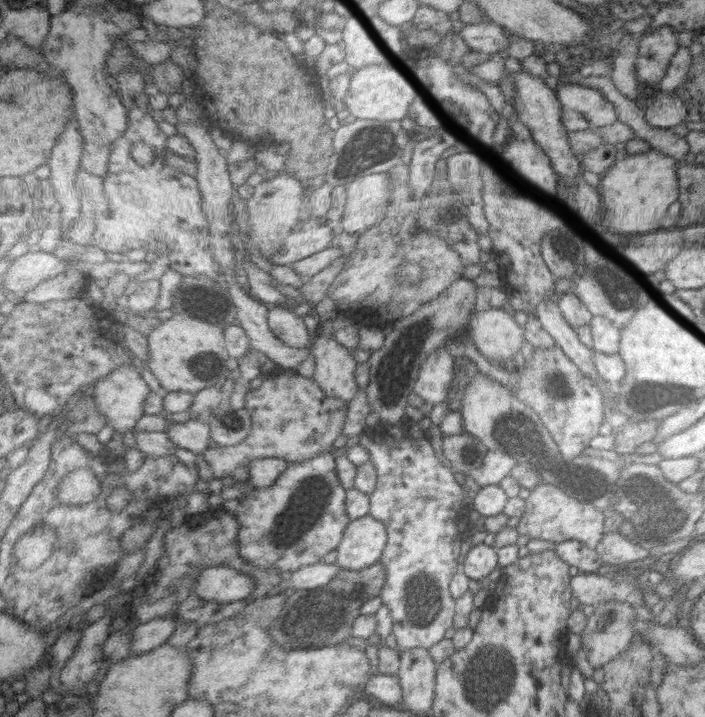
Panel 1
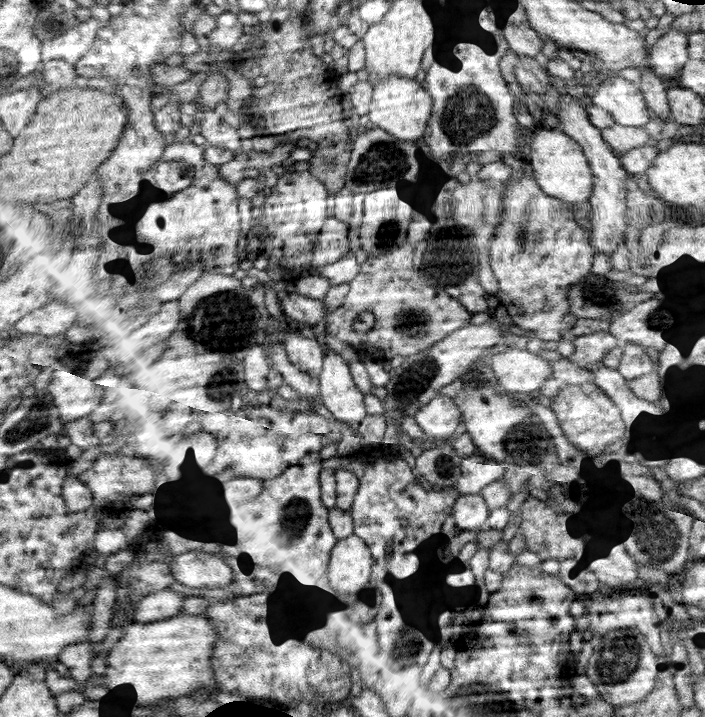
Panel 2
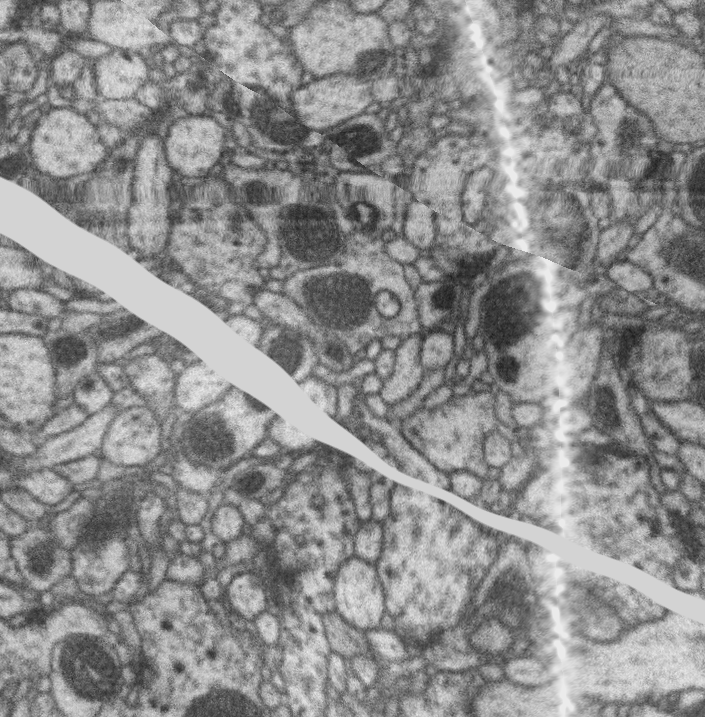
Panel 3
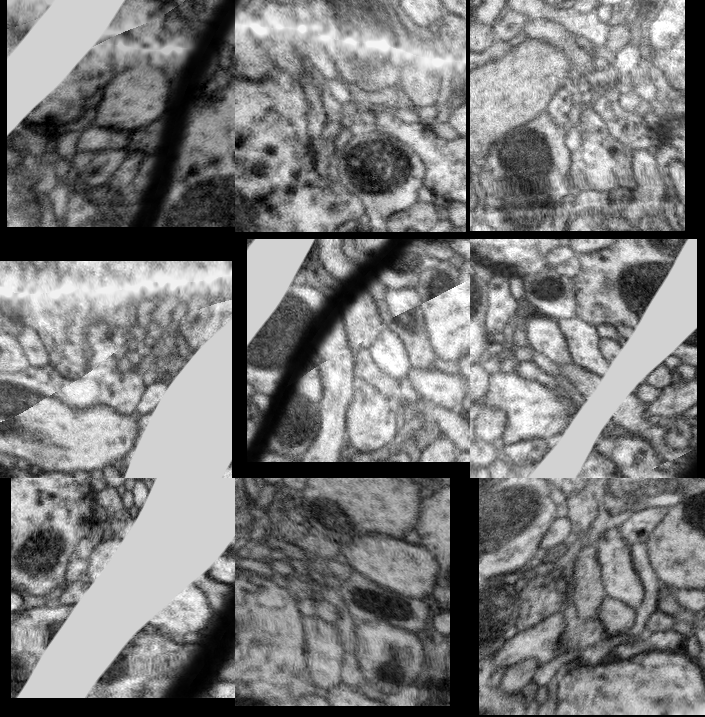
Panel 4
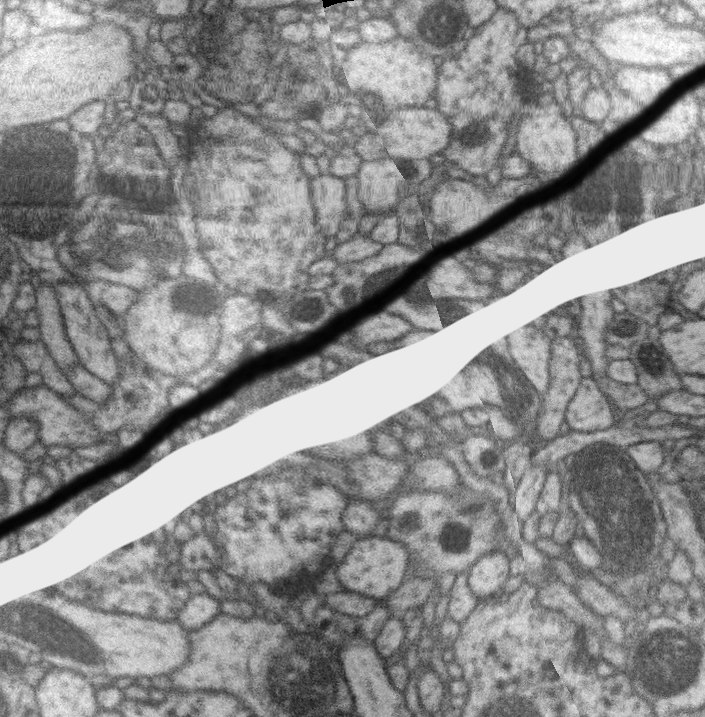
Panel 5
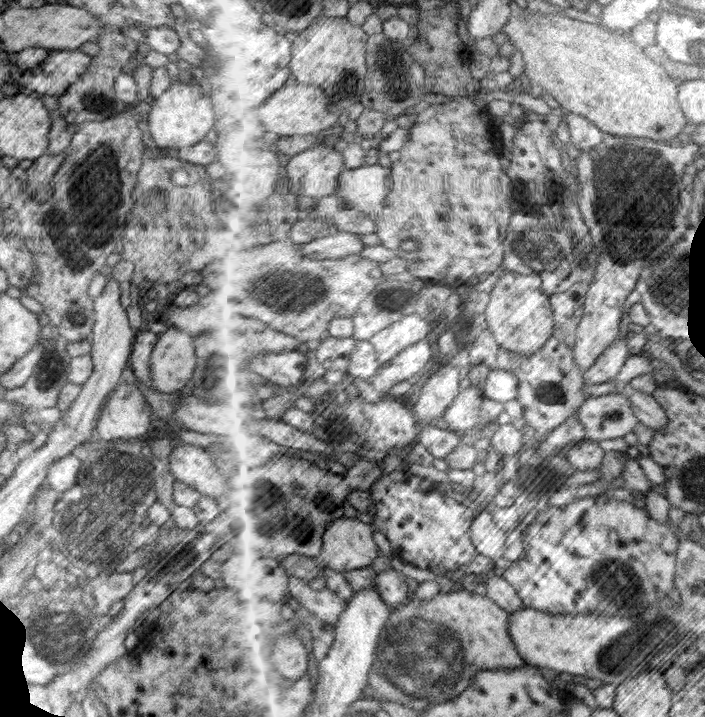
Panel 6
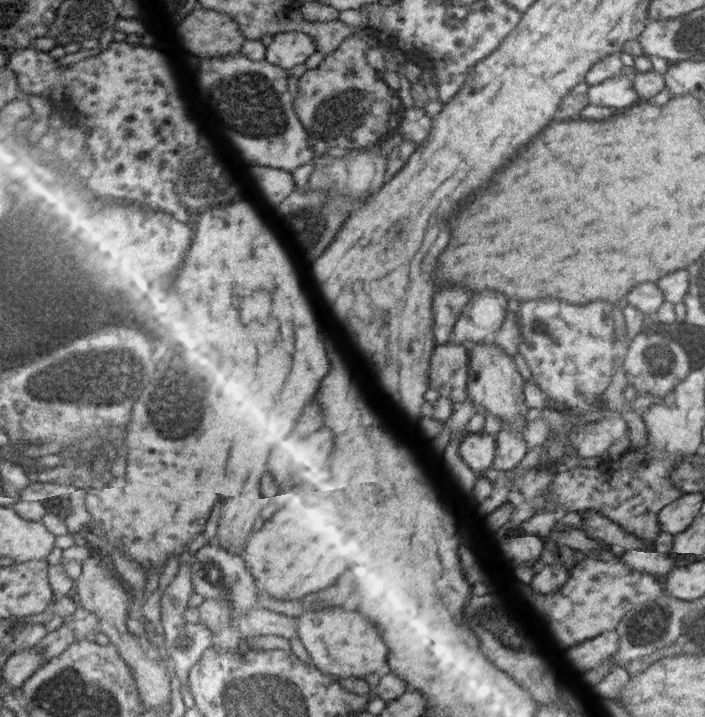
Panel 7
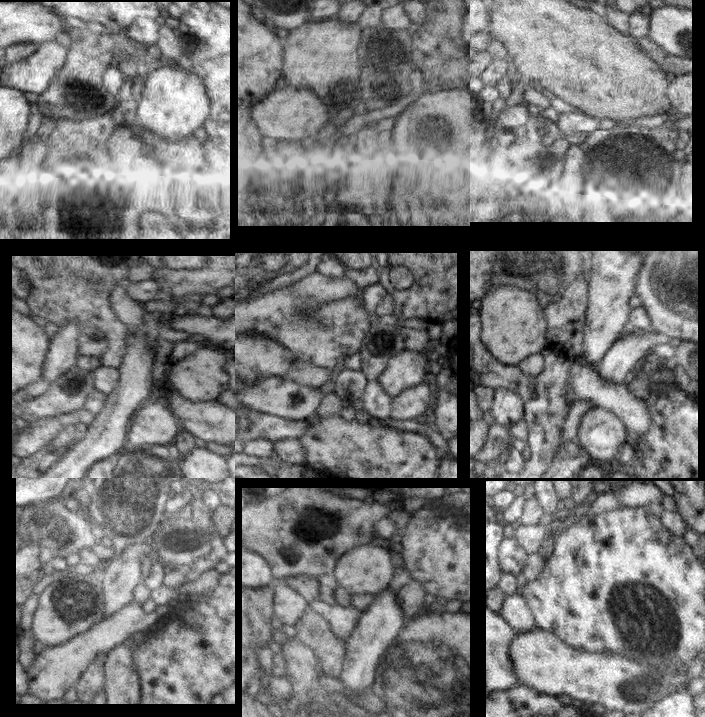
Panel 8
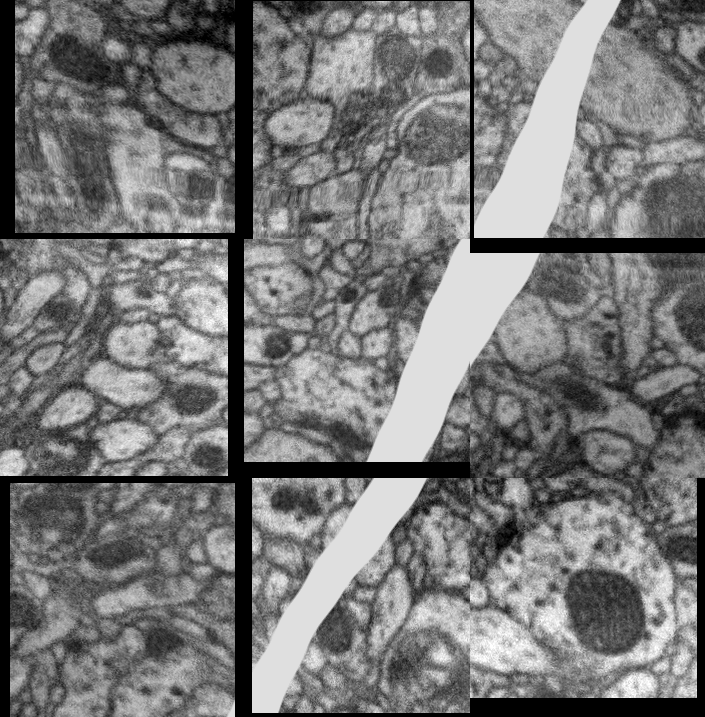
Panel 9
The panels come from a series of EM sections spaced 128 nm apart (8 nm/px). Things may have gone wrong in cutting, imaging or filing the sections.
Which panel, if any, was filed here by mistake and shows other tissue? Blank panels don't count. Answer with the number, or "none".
7

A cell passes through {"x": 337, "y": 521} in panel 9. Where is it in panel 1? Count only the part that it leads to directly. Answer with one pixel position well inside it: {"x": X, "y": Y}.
{"x": 363, "y": 544}

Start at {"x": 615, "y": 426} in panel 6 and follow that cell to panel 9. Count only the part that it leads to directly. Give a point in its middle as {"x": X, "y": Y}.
{"x": 610, "y": 453}

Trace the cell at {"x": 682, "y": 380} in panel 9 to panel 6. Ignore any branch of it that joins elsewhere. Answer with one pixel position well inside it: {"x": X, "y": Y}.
{"x": 609, "y": 365}

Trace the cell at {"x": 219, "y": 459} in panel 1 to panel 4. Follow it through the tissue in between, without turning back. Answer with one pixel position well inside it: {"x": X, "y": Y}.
{"x": 534, "y": 412}

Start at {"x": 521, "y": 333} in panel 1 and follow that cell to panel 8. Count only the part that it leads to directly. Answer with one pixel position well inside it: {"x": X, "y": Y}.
{"x": 200, "y": 377}

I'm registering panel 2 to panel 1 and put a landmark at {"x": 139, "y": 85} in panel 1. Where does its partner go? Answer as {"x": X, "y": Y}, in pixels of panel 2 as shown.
{"x": 180, "y": 110}

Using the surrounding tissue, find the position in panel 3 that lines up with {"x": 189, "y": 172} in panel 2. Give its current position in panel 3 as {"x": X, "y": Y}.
{"x": 561, "y": 122}

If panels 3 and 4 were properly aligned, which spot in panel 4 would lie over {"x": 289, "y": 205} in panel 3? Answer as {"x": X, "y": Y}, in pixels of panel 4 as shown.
{"x": 27, "y": 654}

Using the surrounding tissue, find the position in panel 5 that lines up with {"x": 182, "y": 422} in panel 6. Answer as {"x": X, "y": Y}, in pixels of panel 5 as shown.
{"x": 542, "y": 421}

